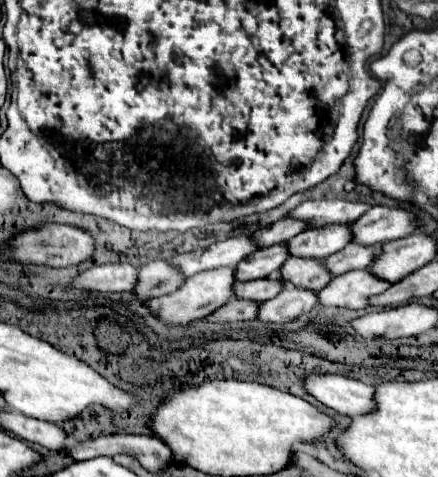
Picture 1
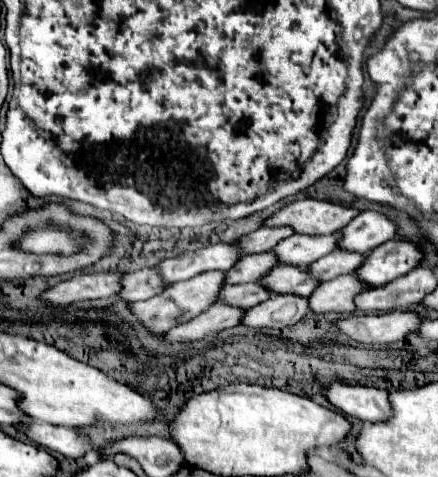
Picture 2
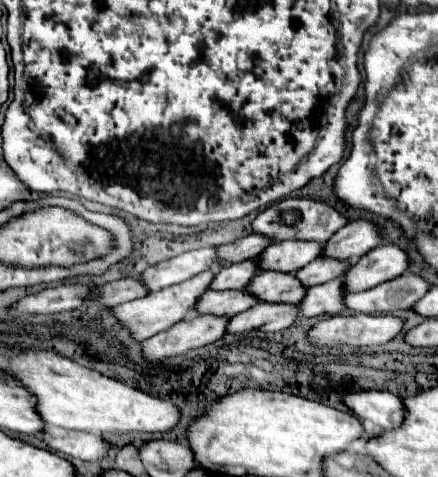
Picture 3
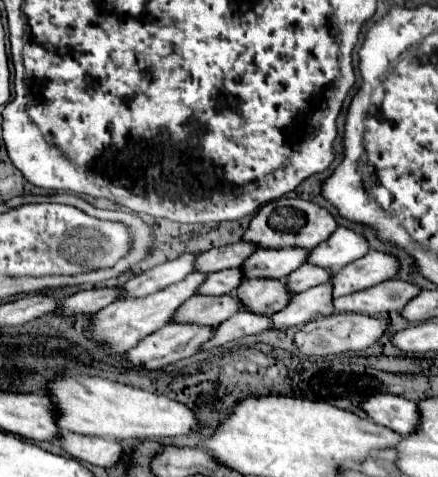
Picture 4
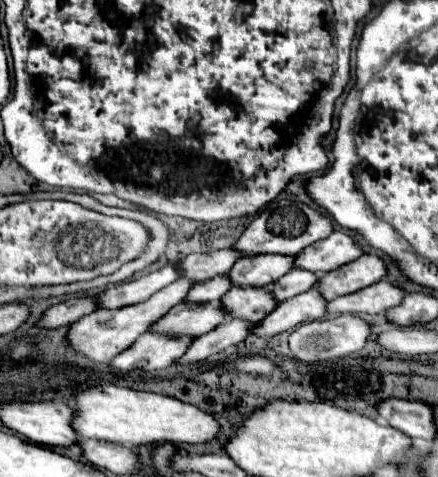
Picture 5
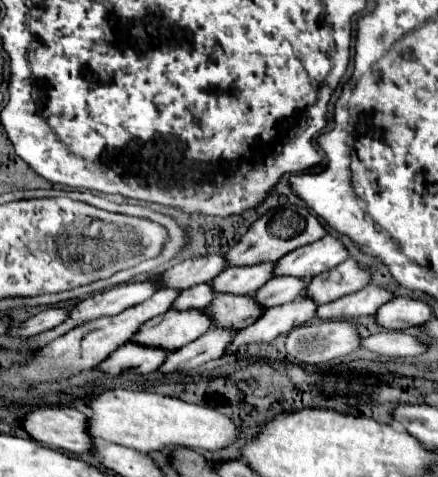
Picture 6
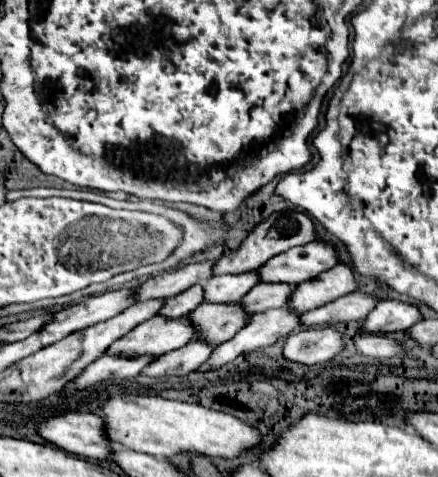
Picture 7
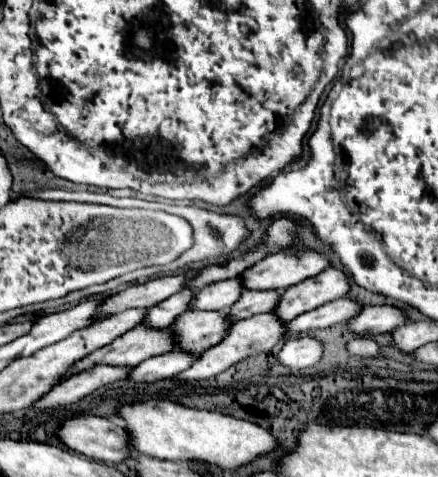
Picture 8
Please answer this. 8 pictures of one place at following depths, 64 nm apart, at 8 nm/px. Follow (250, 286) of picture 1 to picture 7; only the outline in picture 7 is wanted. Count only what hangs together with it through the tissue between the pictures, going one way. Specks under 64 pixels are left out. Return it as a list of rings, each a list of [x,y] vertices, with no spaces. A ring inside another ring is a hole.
[[[154,316],[154,318],[146,320],[144,324],[136,326],[124,338],[116,340],[108,348],[106,354],[162,356],[166,352],[182,348],[184,344],[188,344],[196,336],[198,336],[198,330],[188,320],[188,316],[186,318],[172,318],[172,320],[168,320],[164,316]]]

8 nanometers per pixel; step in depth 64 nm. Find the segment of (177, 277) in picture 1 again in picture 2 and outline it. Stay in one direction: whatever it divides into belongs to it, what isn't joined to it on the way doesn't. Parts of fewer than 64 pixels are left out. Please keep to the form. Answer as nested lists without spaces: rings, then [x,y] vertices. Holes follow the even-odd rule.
[[[142,268],[126,274],[124,288],[120,290],[120,298],[128,302],[138,302],[164,292],[164,288],[168,288],[168,284],[162,280],[156,268]]]

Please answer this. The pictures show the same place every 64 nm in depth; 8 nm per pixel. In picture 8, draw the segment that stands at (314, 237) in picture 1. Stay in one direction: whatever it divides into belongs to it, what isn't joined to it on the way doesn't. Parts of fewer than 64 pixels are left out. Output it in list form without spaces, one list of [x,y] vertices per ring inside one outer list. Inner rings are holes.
[[[240,276],[234,280],[220,280],[216,284],[210,284],[206,288],[200,288],[194,296],[194,302],[190,308],[196,310],[228,310],[244,292],[244,282]]]

